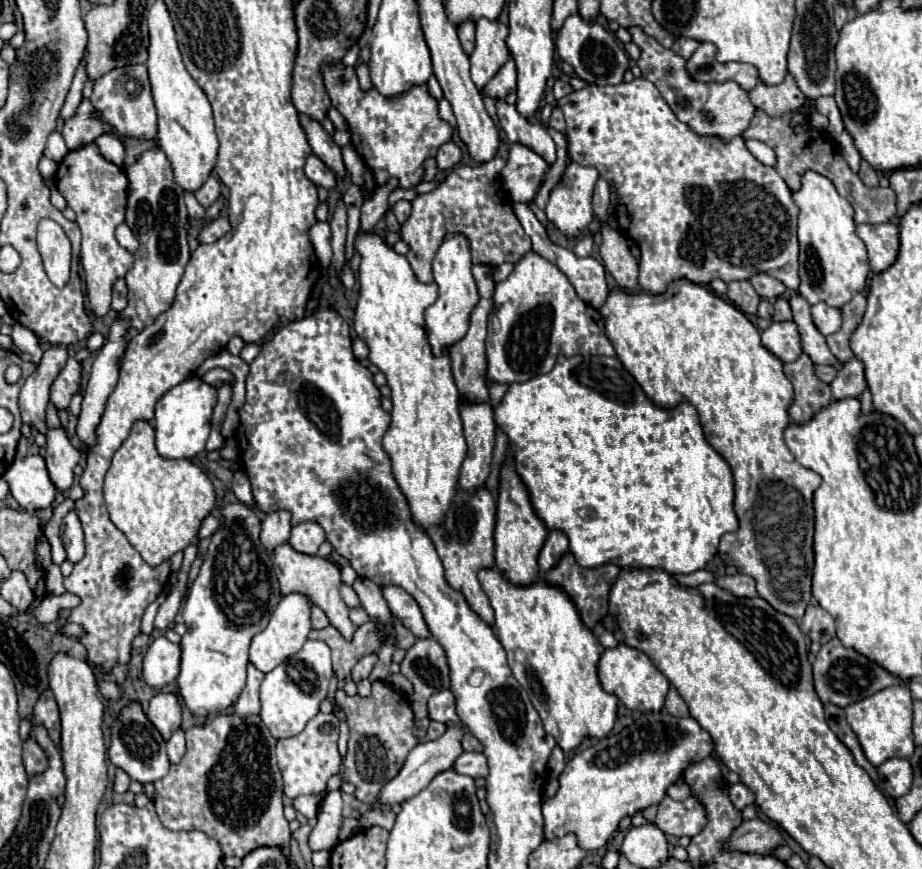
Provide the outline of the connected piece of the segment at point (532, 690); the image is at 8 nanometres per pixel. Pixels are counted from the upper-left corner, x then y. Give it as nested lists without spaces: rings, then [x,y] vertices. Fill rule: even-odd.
[[[498,569],[480,571],[478,581],[494,609],[494,629],[508,653],[508,665],[522,689],[530,695],[530,701],[544,723],[544,729],[556,739],[558,747],[570,753],[580,747],[584,737],[604,739],[614,727],[618,699],[600,687],[596,665],[604,647],[598,643],[592,631],[586,631],[586,627],[578,623],[578,611],[574,611],[574,603],[570,603],[570,599],[566,599],[562,591],[554,591],[554,587],[546,587],[546,583],[542,581],[528,587],[512,585],[502,577]]]

